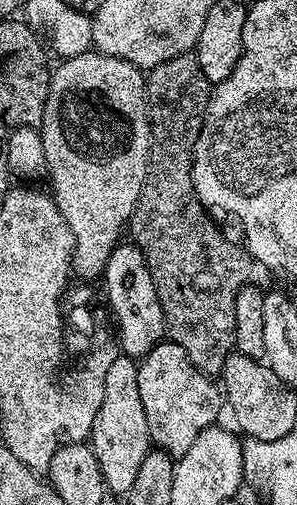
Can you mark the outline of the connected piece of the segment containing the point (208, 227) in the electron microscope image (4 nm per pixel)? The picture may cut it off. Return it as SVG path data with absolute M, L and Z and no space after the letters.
M196 55L176 56L148 69L145 99L149 109L149 169L129 219L127 232L133 235L130 236L132 243L136 244L149 263L168 339L187 350L187 358L191 358L200 372L217 378L235 348L235 298L239 290L250 283L249 275L255 269L255 261L238 241L237 245L231 237L225 236L224 230L213 221L216 219L201 203L193 185L193 151L205 121L210 91L211 83L200 69Z

